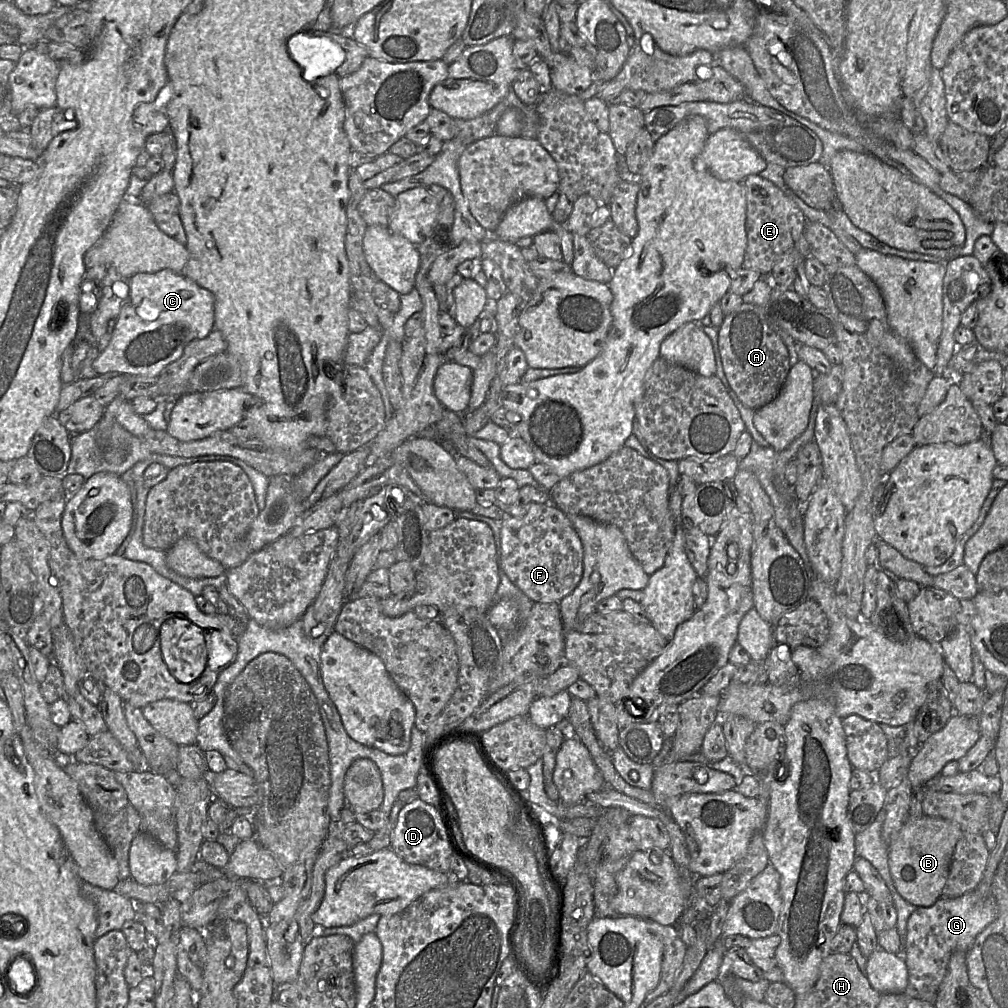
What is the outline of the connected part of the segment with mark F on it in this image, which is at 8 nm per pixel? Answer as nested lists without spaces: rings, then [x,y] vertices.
[[[552,501],[534,504],[523,516],[500,519],[500,567],[534,604],[559,603],[582,578],[582,542],[567,514]]]

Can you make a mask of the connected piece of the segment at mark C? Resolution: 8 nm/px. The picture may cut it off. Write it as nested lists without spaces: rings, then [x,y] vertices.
[[[171,269],[137,273],[129,278],[129,296],[121,307],[111,340],[94,361],[93,369],[98,375],[118,373],[158,377],[167,365],[182,355],[188,343],[206,337],[214,329],[214,321],[214,295],[185,274]]]

